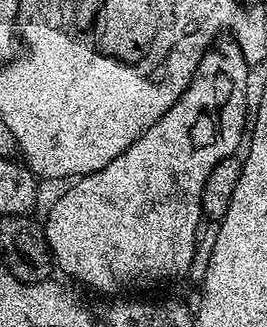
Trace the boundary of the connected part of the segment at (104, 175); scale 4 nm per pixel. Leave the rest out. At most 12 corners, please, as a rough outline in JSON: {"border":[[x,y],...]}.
{"border":[[248,61],[186,92],[48,210],[52,261],[120,296],[187,275],[214,164],[246,138]]}

